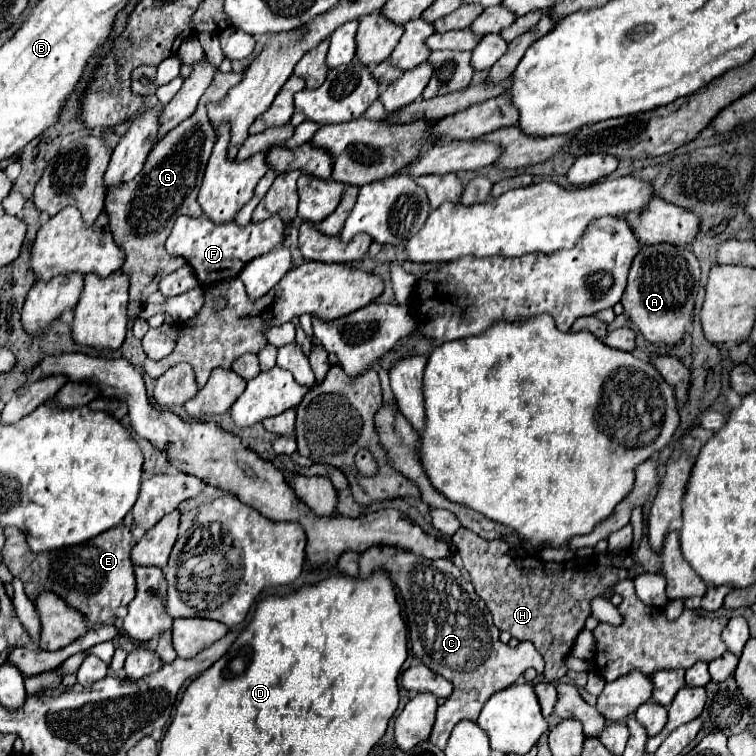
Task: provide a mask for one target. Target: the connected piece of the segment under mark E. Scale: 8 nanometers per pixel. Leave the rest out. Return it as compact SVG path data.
M118 525L86 543L50 553L34 553L26 543L24 533L14 527L6 527L4 535L4 563L14 577L22 579L24 587L32 587L34 593L28 593L28 599L32 601L44 591L58 593L70 607L80 609L86 619L96 625L110 619L116 607L128 605L134 599L136 583L130 561L130 549L134 545L134 539L130 527Z

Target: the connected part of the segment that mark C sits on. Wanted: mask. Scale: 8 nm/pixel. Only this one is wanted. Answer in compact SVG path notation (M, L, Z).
M372 547L360 555L360 579L368 579L376 571L384 571L394 583L394 587L400 591L400 597L406 605L406 619L408 619L414 657L420 663L426 663L426 667L430 667L434 673L452 681L454 685L454 693L436 711L436 723L430 733L430 743L434 743L436 747L442 749L442 745L446 743L446 737L450 735L452 727L460 719L476 721L482 705L490 699L490 695L514 685L528 667L534 667L538 673L542 673L544 661L532 642L523 641L512 648L498 639L498 627L492 623L492 613L474 591L474 585L462 577L460 569L450 559L430 561L396 547Z

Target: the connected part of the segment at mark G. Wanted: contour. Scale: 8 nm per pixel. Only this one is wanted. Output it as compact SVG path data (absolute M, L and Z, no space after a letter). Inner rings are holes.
M218 71L214 75L214 81L202 95L198 109L152 147L142 171L132 181L122 183L120 187L112 189L106 195L104 209L110 219L110 231L112 231L114 243L126 255L120 271L126 273L130 279L132 297L128 305L128 315L134 315L136 311L142 309L144 301L148 299L148 293L154 291L152 287L156 285L160 275L168 275L176 271L178 267L186 265L184 257L170 257L164 249L164 243L174 225L176 215L190 215L190 217L202 215L196 195L202 183L208 157L216 141L210 119L208 119L208 103L220 103L226 97L226 93L242 81L242 77L244 77L244 71L242 73Z

